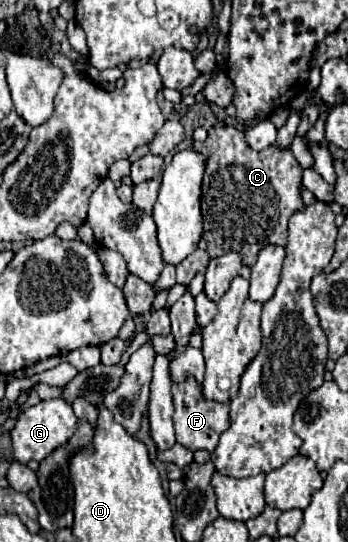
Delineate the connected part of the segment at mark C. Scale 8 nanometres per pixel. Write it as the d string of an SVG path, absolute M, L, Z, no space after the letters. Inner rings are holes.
M217 124L209 130L209 136L205 142L193 142L191 150L207 156L205 162L205 176L203 176L203 196L201 196L201 214L205 222L205 240L207 240L207 254L211 258L221 256L223 252L239 252L245 266L253 266L257 260L257 254L267 244L287 246L287 220L291 212L303 210L301 200L301 172L303 168L295 160L293 152L289 148L269 146L261 152L255 152L249 148L249 144L243 138L243 130L231 124Z

